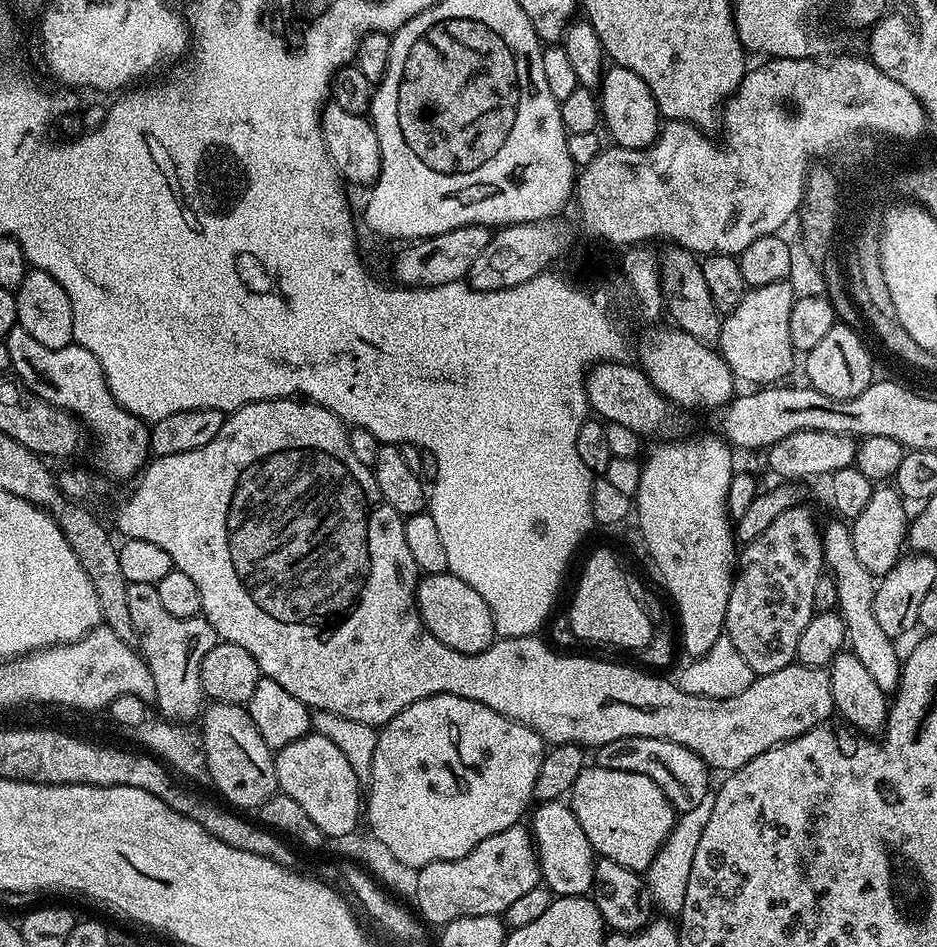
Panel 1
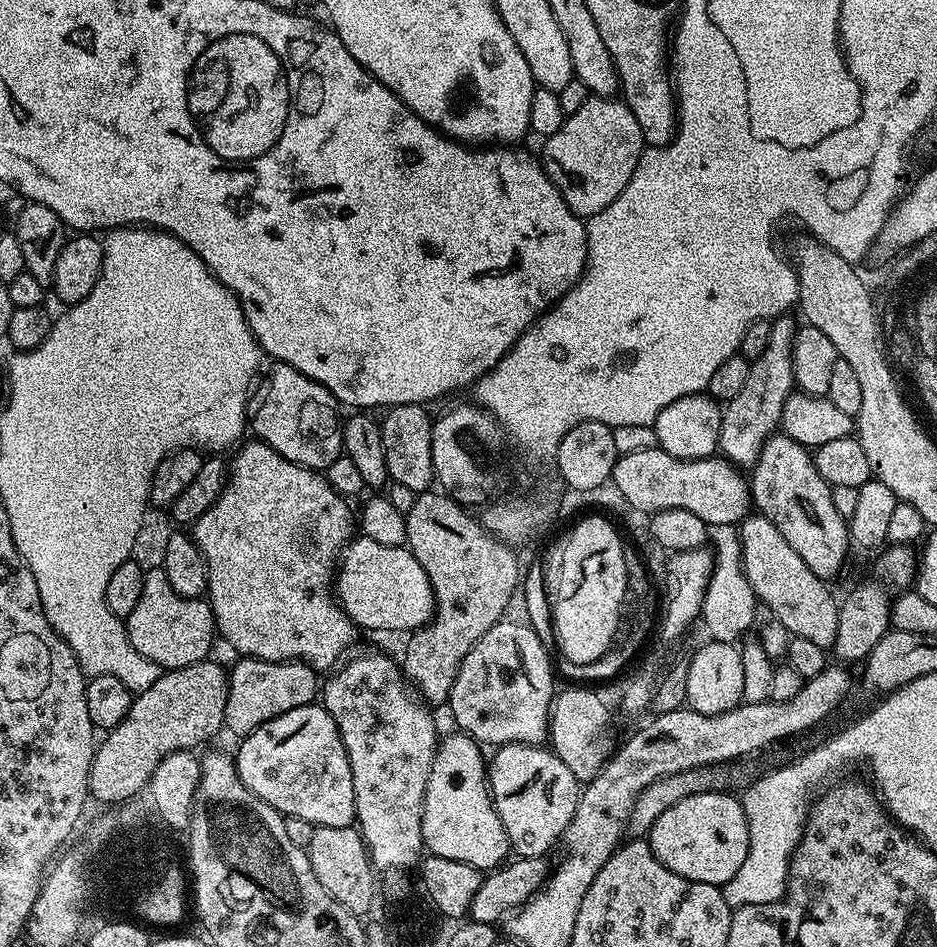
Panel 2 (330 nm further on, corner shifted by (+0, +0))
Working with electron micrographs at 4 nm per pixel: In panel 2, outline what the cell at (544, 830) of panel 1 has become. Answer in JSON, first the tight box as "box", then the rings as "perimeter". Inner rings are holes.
{"box":[488,744,581,857],"perimeter":[[[502,744],[490,756],[488,770],[488,791],[492,793],[492,801],[496,807],[498,818],[502,818],[502,826],[508,835],[511,851],[517,857],[549,855],[552,847],[561,843],[566,826],[574,818],[574,810],[580,801],[581,781],[570,774],[570,769],[562,758],[558,758],[547,747],[535,744]]]}

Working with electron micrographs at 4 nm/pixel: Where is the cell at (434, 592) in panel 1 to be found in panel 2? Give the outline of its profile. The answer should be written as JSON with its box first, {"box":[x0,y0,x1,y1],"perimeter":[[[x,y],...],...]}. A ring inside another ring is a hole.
{"box":[334,535,436,634],"perimeter":[[[357,535],[342,553],[334,577],[334,595],[357,629],[411,634],[423,628],[436,611],[436,599],[422,562],[407,546],[382,546],[374,538]]]}

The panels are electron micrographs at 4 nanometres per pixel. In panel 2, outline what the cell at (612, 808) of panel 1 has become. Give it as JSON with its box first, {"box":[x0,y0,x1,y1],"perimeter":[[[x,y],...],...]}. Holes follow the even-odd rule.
{"box":[646,792,750,886],"perimeter":[[[703,792],[674,802],[670,810],[658,814],[646,837],[654,858],[674,874],[694,882],[723,886],[742,870],[750,846],[748,816],[744,805],[728,792]]]}

